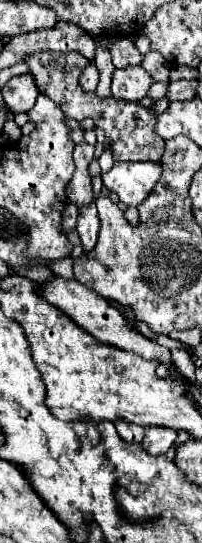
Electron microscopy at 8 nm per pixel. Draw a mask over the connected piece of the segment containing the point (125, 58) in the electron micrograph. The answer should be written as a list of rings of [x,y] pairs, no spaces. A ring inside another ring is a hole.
[[[117,38],[117,40],[113,42],[111,56],[113,56],[115,68],[141,64],[141,54],[139,54],[137,46],[135,46],[131,40],[127,40],[127,38]]]

